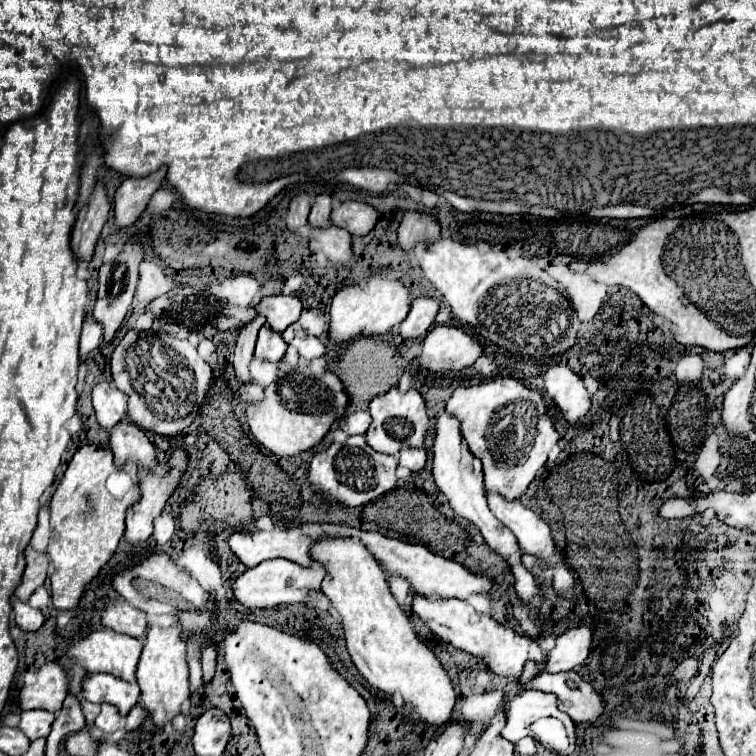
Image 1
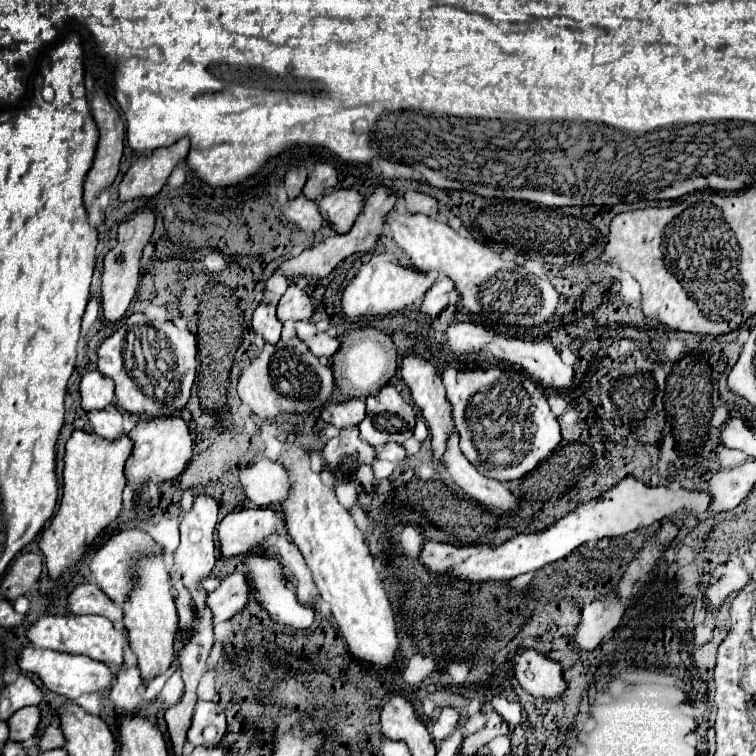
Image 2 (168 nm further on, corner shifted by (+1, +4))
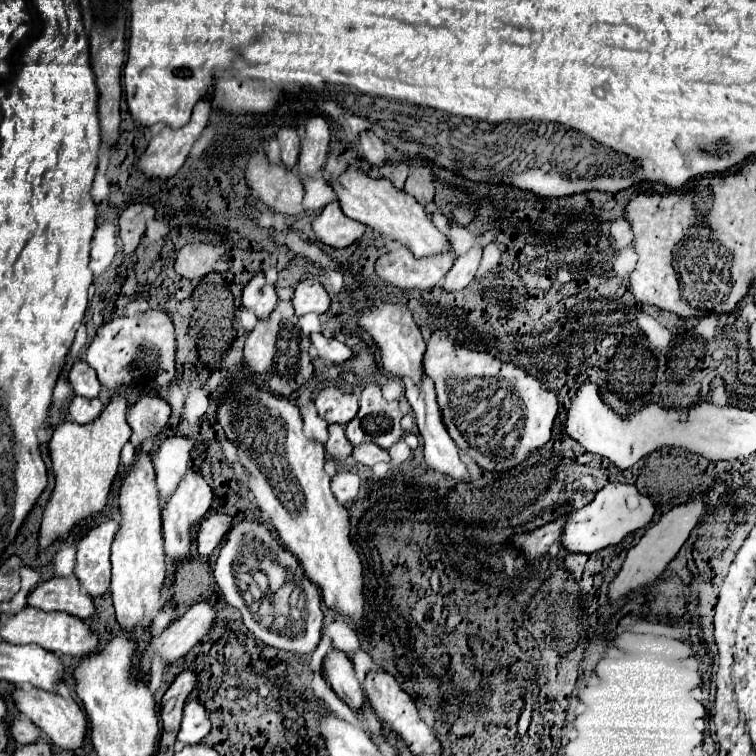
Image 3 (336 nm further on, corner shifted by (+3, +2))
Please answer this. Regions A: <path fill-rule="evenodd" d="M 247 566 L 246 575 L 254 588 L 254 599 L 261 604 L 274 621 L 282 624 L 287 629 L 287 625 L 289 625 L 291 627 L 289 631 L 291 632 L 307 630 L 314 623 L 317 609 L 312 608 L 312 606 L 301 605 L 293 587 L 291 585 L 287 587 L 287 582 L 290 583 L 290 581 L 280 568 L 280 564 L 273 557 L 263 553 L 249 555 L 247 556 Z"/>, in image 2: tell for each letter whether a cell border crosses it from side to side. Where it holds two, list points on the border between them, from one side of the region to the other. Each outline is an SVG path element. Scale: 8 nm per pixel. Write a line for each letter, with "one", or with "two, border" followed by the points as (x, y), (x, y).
A: one

